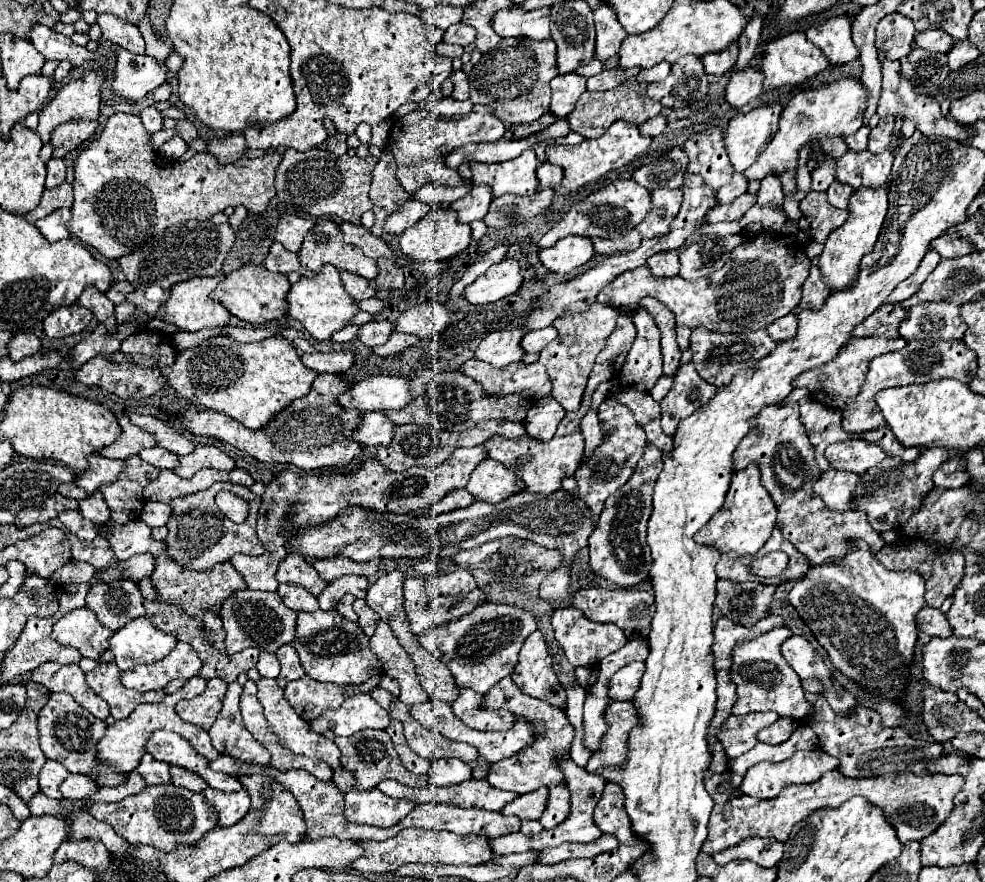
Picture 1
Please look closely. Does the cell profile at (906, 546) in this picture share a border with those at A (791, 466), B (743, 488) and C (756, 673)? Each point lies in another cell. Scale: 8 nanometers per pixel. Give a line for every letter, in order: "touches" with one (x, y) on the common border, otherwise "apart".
A: touches (880, 549)
B: apart
C: apart

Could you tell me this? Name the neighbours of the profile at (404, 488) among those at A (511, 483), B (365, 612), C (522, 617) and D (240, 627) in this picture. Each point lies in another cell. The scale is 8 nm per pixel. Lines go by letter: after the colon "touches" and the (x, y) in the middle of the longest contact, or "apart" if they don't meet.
A: touches (473, 469)
B: apart
C: apart
D: touches (261, 590)

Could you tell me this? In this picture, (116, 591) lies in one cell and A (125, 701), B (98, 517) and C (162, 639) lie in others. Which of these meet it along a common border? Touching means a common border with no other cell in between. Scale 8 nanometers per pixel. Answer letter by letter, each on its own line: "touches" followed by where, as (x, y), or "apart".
A: apart
B: apart
C: touches (129, 621)

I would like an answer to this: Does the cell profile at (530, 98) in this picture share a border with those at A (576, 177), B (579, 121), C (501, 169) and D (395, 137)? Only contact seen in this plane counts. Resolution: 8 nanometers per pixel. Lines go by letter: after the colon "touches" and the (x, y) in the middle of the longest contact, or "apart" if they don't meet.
A: apart
B: apart
C: apart
D: touches (498, 117)

